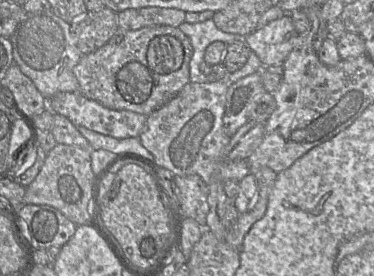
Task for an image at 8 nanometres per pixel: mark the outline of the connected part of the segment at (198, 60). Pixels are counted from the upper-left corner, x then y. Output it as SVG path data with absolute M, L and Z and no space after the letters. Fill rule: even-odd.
M212 19L188 23L184 21L178 26L183 33L190 39L193 53L189 64L190 82L208 83L215 81L211 75L204 75L200 66L204 61L204 53L209 44L215 41L221 41L225 44L231 44L241 39L237 34L226 33L220 30Z

